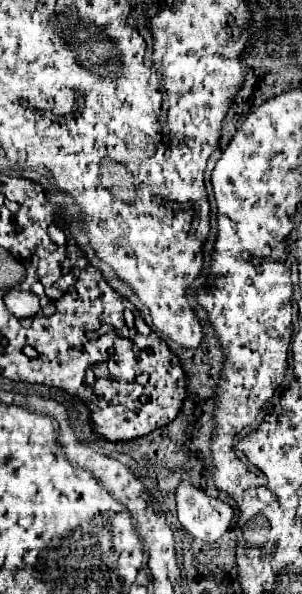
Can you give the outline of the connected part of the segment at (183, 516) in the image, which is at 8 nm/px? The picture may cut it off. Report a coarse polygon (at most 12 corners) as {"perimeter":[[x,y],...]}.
{"perimeter":[[182,482],[176,490],[182,528],[216,542],[234,516],[226,502]]}

